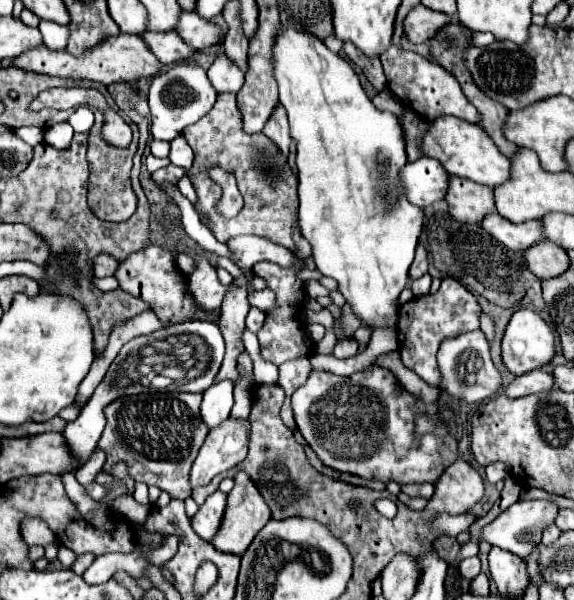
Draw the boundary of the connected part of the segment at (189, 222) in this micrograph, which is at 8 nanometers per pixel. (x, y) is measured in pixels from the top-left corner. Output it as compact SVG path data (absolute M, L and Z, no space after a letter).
M164 184L164 190L174 198L174 202L176 202L176 204L180 206L180 210L182 210L182 220L184 220L184 230L186 230L186 234L188 234L198 246L202 246L204 250L214 252L214 254L218 254L218 256L230 258L228 246L226 246L226 244L220 244L220 242L214 238L214 234L200 222L196 210L194 210L194 206L192 206L192 202L190 202L186 196L182 196L178 188L174 188L174 186L170 186L170 184Z

